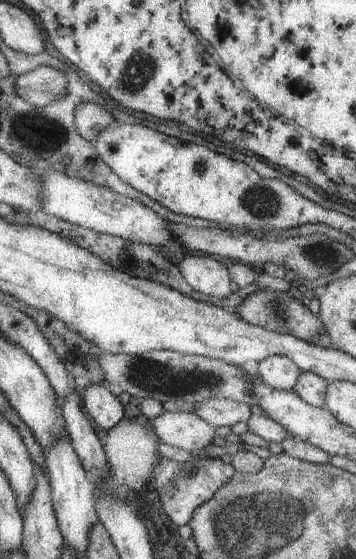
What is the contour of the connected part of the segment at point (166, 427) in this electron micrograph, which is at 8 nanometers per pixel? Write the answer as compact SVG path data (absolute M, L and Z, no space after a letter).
M196 412L163 413L152 421L162 443L199 453L213 444L217 429Z

